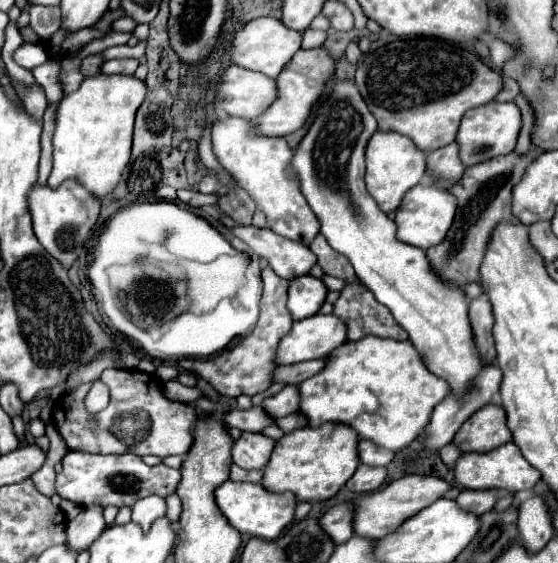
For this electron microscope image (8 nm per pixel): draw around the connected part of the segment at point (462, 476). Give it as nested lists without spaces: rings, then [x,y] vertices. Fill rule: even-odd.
[[[508,442],[486,454],[462,454],[456,462],[454,478],[460,486],[468,490],[504,490],[516,494],[532,490],[536,482],[540,482],[542,474],[520,454],[520,448],[514,442]]]

